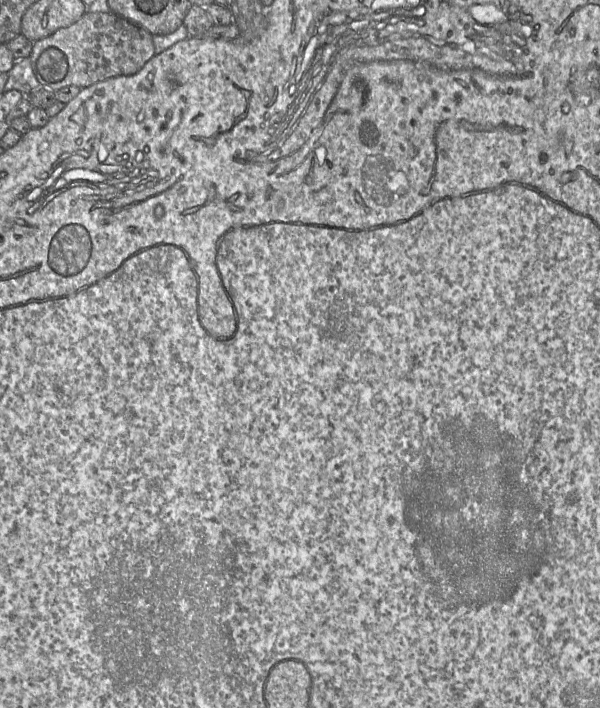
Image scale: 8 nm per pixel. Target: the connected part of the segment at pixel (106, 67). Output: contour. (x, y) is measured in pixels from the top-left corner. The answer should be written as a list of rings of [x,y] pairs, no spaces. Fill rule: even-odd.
[[[90,12],[74,24],[33,42],[29,56],[39,83],[57,91],[66,86],[86,88],[108,78],[133,75],[155,55],[153,35],[141,26],[108,12]]]

